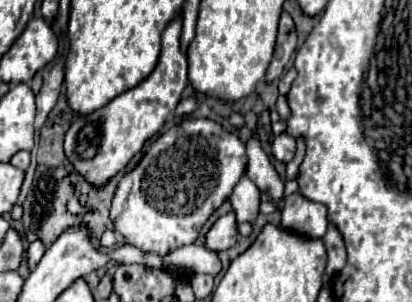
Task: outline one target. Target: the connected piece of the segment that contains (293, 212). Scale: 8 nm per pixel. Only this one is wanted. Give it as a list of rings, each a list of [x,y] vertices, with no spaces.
[[[296,191],[284,201],[282,227],[304,233],[308,237],[322,237],[328,227],[328,209],[322,203],[314,203]]]

